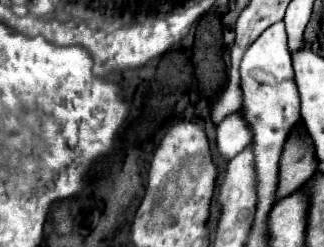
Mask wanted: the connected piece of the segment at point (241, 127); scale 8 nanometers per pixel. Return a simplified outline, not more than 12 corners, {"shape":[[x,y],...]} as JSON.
{"shape":[[243,112],[227,116],[217,126],[217,152],[233,160],[251,144]]}

